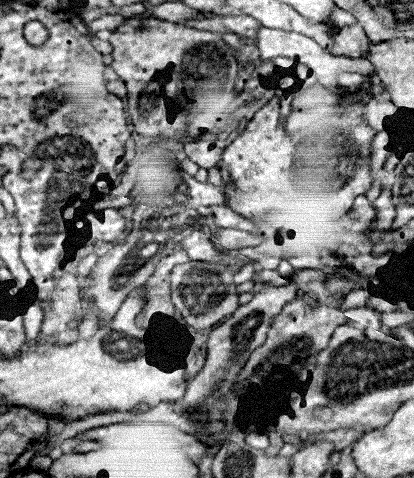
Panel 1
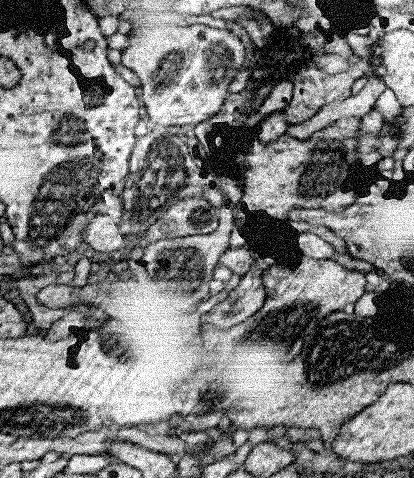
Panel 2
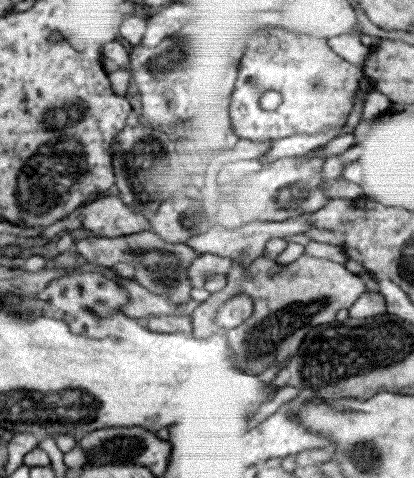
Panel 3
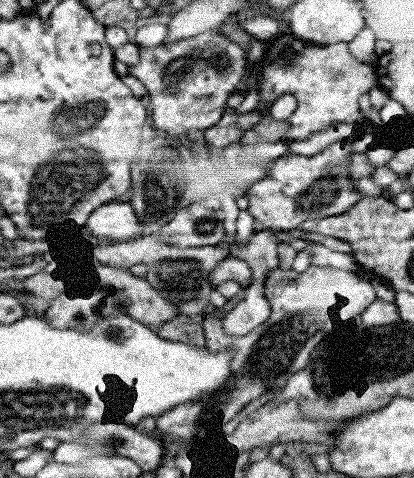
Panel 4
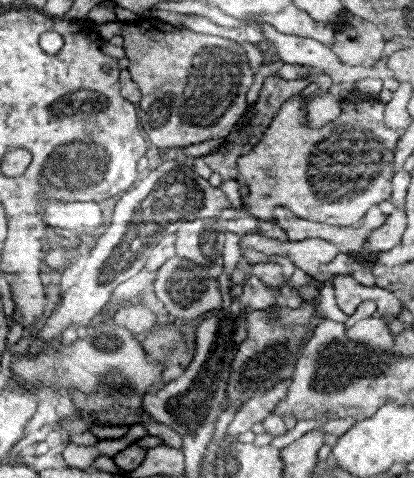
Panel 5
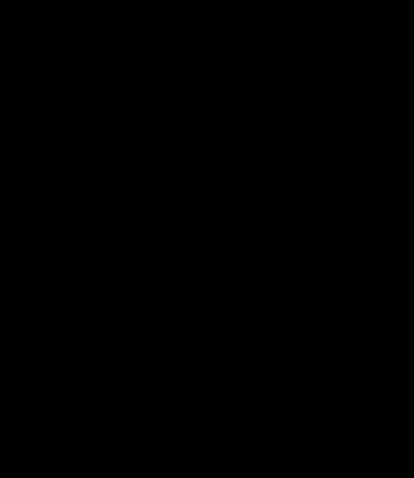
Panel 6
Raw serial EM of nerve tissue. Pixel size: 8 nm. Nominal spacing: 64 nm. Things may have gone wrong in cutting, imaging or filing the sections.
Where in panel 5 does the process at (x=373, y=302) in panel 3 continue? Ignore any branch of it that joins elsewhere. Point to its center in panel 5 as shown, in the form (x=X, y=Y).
(x=373, y=333)

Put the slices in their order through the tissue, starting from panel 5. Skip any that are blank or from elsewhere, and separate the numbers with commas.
5, 1, 2, 4, 3

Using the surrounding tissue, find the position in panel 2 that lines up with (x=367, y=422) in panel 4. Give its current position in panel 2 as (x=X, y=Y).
(x=362, y=410)

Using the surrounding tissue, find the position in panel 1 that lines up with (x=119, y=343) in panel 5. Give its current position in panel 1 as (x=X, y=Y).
(x=133, y=349)

